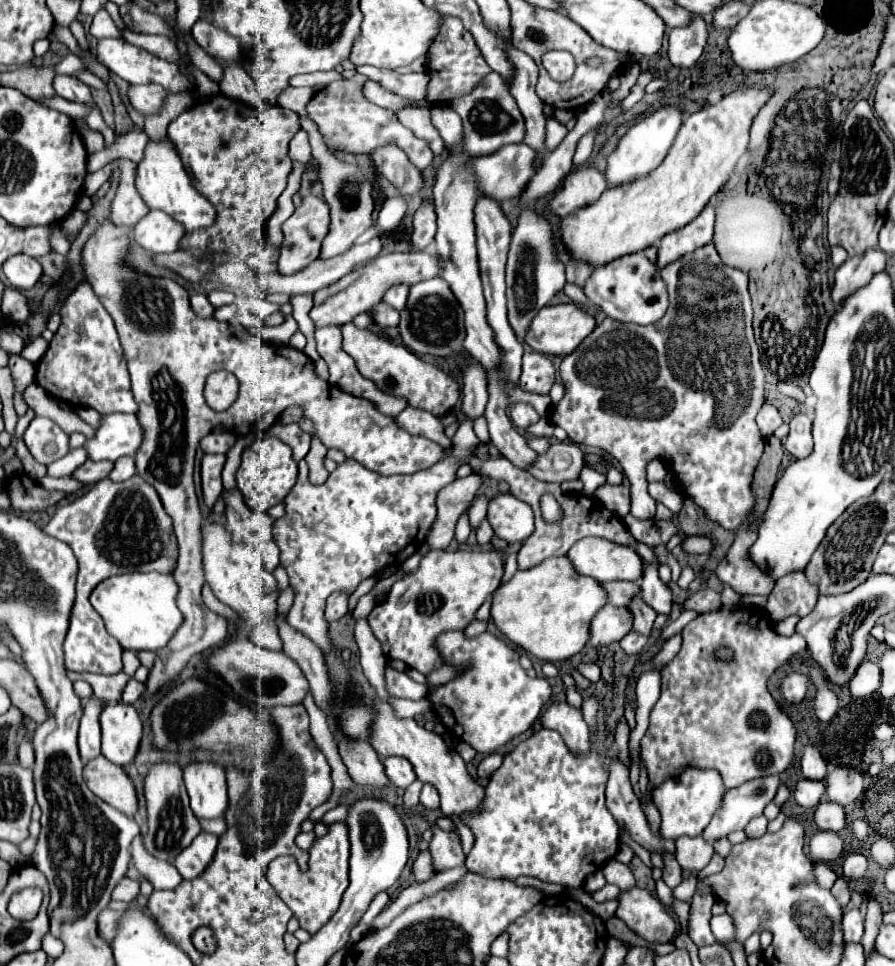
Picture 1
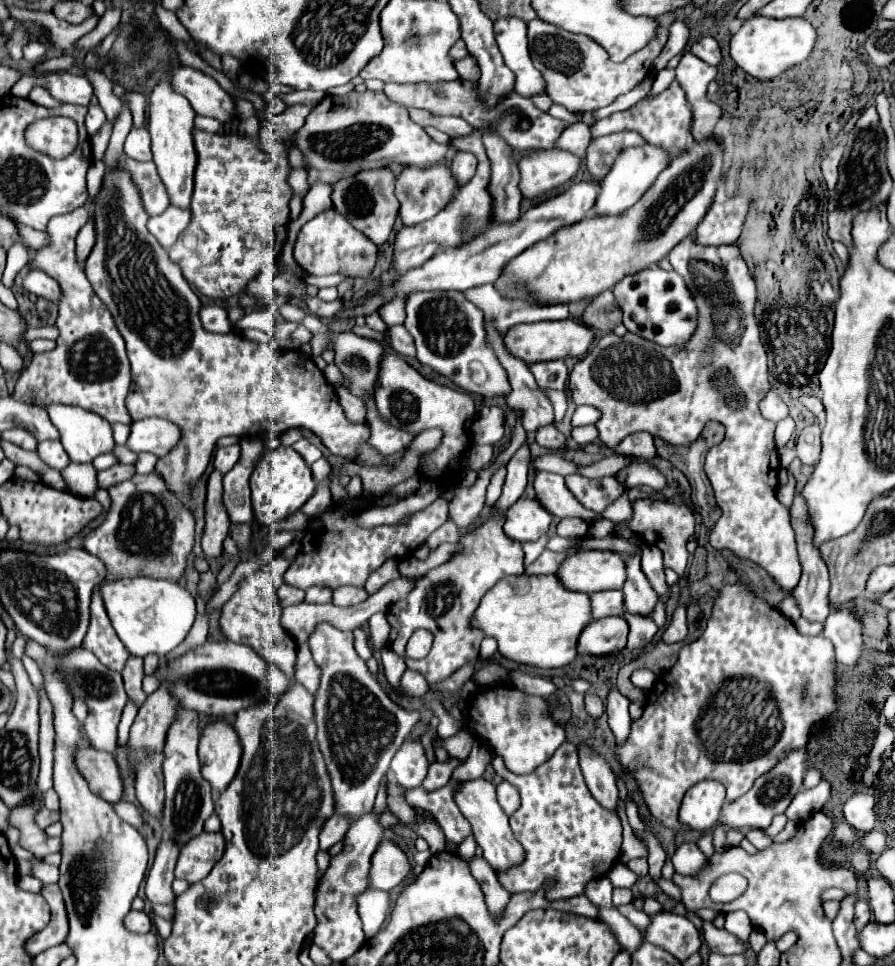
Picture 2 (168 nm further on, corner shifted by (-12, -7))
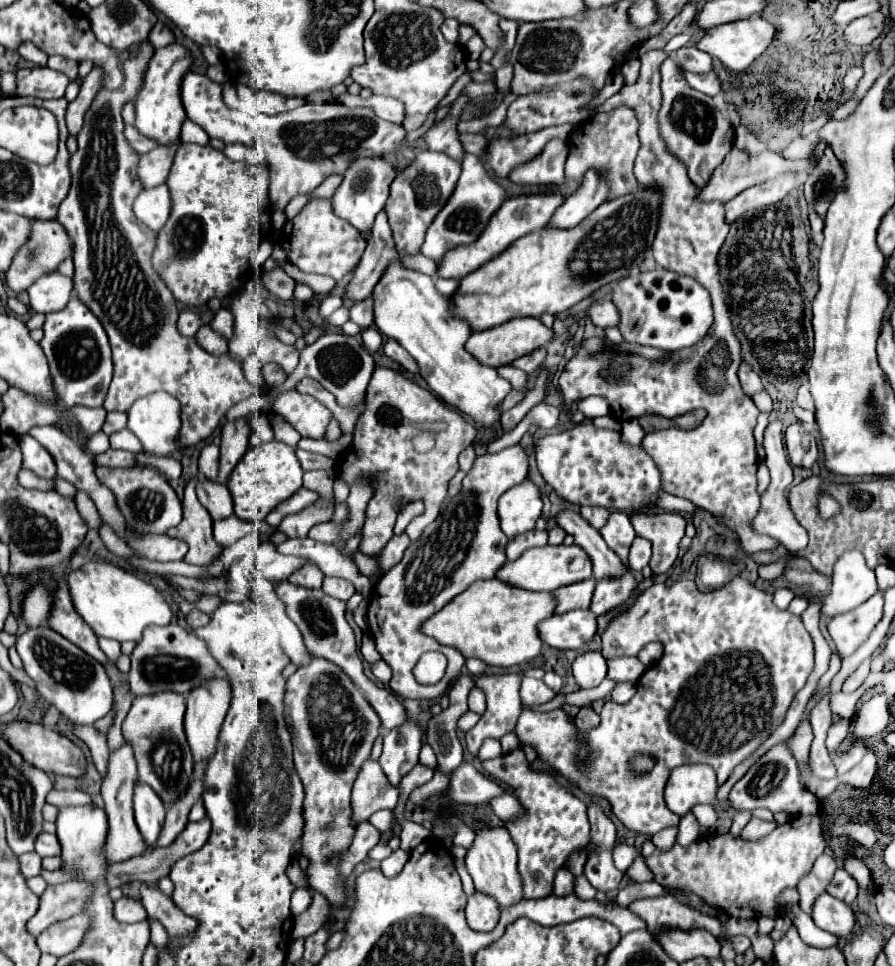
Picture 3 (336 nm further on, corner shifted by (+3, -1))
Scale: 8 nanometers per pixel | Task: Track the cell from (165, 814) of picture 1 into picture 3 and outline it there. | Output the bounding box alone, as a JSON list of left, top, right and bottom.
[123,693,193,807]

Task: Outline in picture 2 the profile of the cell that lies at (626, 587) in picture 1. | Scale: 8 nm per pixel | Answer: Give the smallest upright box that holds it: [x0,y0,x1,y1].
[590,591,624,619]

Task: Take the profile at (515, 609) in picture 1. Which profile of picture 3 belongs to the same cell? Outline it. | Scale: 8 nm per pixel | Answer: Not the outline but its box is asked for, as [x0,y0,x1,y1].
[423,577,557,667]

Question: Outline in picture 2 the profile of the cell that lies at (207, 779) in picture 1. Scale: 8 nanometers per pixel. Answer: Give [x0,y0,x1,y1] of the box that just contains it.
[198,719,242,797]

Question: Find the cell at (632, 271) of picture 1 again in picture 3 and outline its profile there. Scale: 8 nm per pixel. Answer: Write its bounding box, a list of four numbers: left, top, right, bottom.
[611,267,713,351]

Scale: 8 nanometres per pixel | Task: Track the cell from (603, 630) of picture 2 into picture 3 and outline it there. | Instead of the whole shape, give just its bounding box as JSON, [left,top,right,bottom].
[539,611,597,649]

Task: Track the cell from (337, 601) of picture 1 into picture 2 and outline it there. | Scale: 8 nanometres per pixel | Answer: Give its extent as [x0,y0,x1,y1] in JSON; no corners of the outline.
[332,587,368,607]

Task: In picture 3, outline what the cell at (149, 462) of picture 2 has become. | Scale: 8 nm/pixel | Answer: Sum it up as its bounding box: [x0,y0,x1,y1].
[111,429,141,451]

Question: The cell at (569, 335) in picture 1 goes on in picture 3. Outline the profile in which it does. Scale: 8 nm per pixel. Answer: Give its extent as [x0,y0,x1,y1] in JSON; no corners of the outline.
[469,317,555,367]

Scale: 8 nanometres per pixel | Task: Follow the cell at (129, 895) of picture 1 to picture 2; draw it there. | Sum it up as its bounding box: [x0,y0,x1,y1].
[146,837,180,905]

